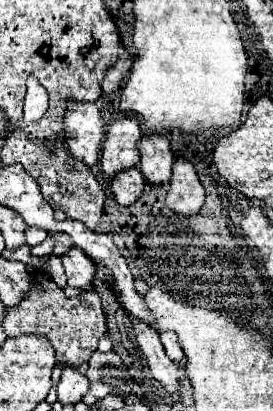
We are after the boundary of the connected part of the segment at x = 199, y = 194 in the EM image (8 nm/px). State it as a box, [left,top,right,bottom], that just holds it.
[165,158,205,216]

